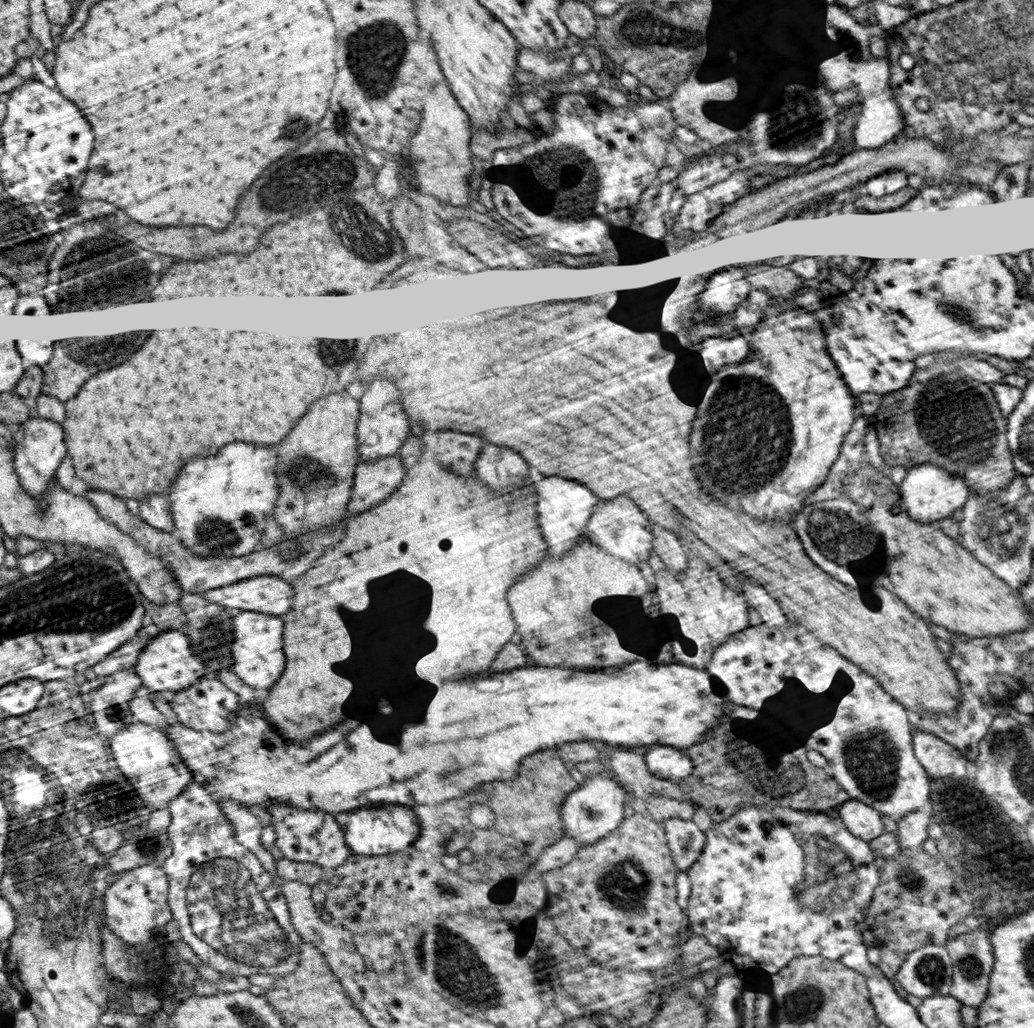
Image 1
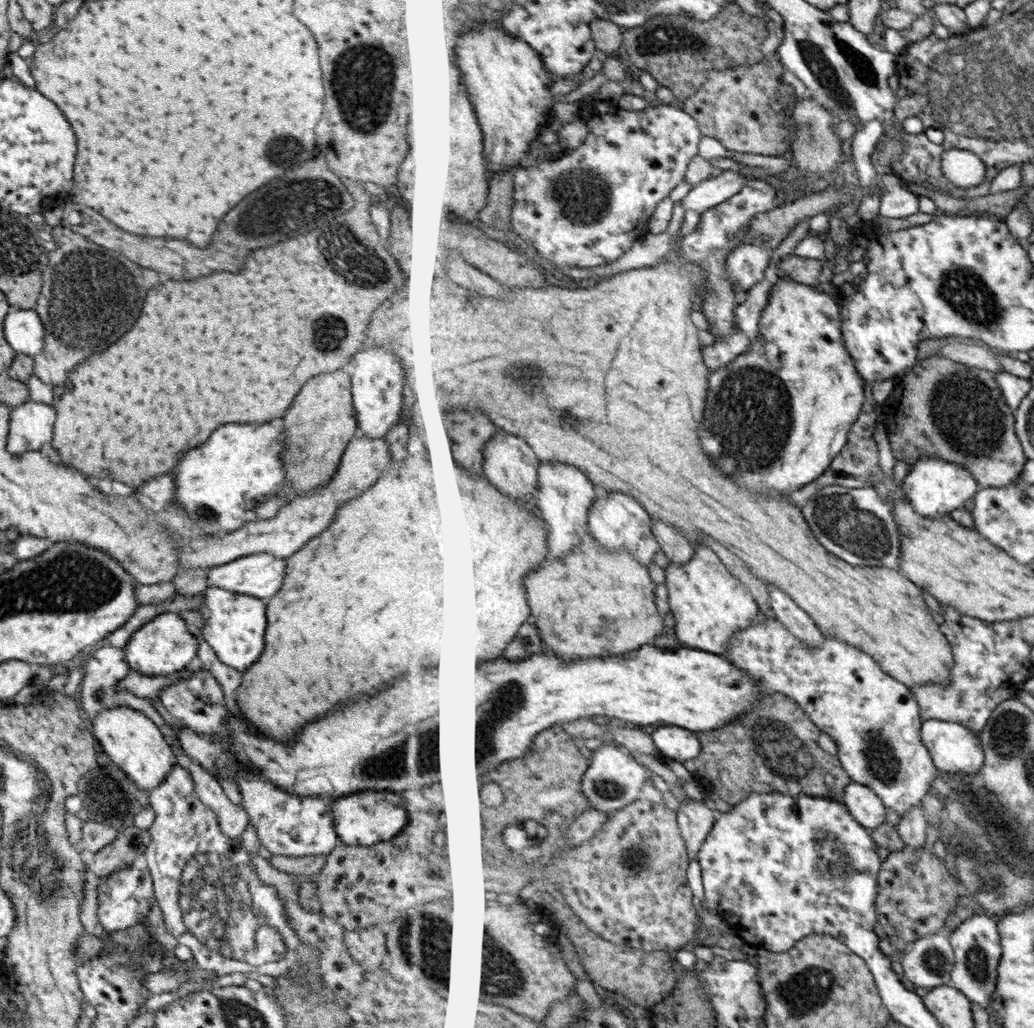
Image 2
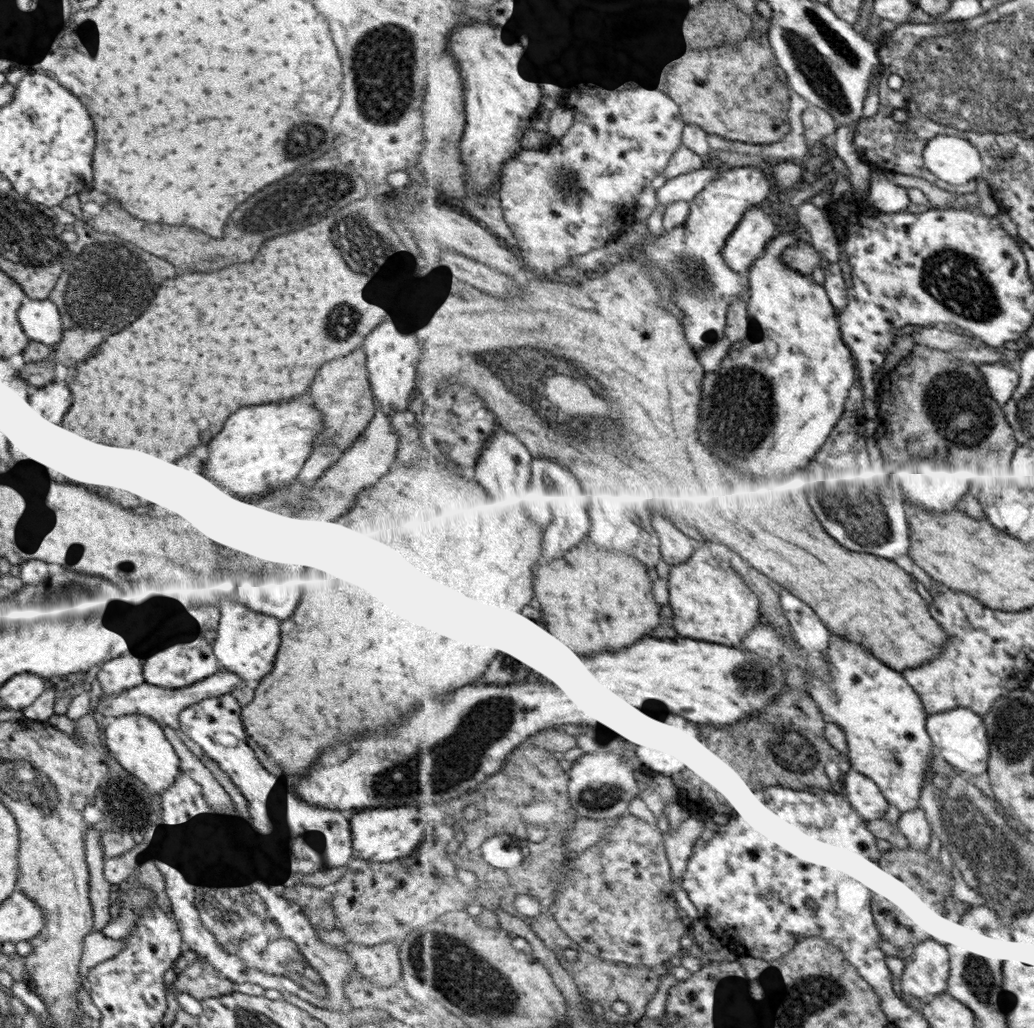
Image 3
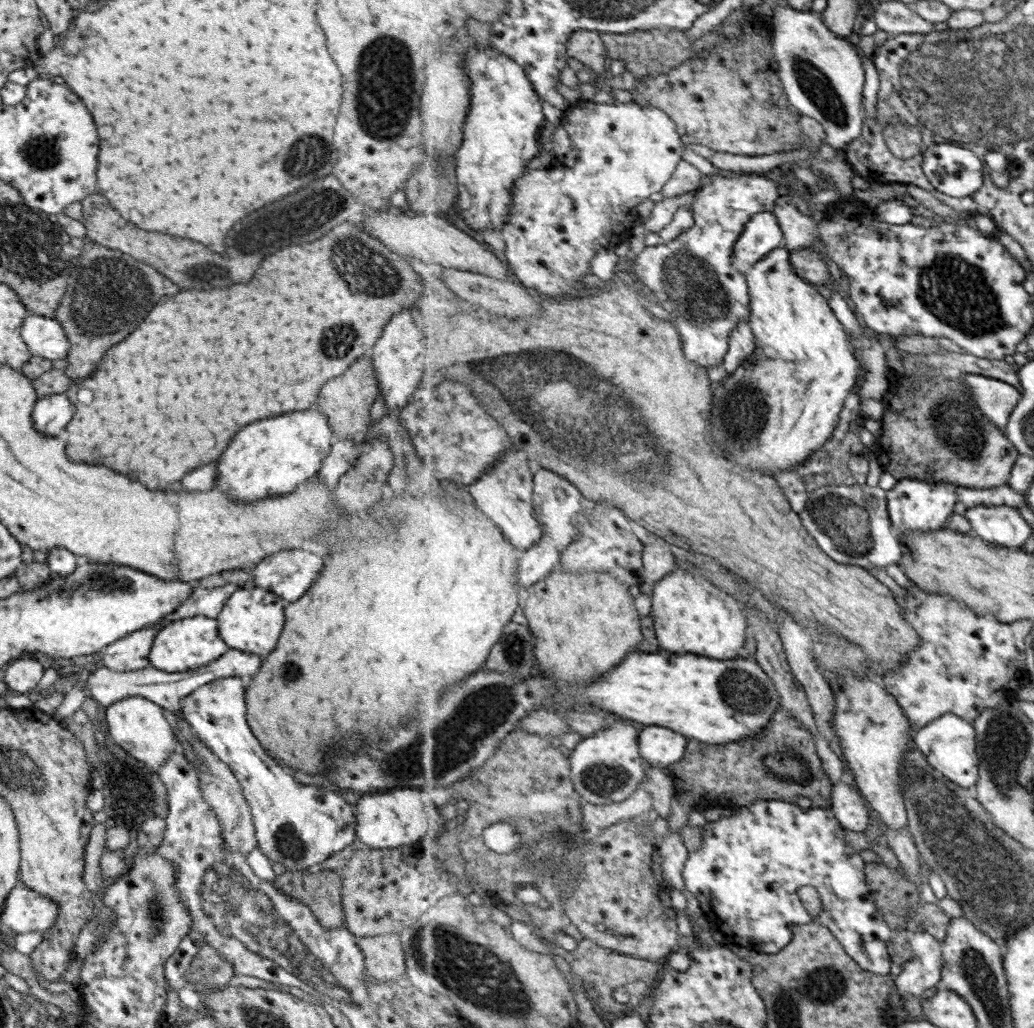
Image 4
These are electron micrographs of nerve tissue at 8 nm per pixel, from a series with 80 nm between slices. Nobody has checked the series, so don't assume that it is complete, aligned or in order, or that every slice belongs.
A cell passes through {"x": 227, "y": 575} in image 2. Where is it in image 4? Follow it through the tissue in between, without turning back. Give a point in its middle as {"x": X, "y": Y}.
{"x": 290, "y": 574}

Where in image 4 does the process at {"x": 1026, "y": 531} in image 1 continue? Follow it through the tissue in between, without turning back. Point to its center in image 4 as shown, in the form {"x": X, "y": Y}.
{"x": 1003, "y": 526}

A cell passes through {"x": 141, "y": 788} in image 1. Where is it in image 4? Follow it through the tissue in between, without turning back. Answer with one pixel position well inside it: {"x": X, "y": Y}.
{"x": 141, "y": 728}

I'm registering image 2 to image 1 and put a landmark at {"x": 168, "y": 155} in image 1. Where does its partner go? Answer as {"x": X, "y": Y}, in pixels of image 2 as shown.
{"x": 151, "y": 164}

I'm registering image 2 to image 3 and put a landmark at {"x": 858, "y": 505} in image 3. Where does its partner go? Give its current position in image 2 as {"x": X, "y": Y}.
{"x": 854, "y": 517}

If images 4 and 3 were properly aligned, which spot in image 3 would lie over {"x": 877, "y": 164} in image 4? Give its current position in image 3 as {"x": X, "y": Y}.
{"x": 876, "y": 153}

